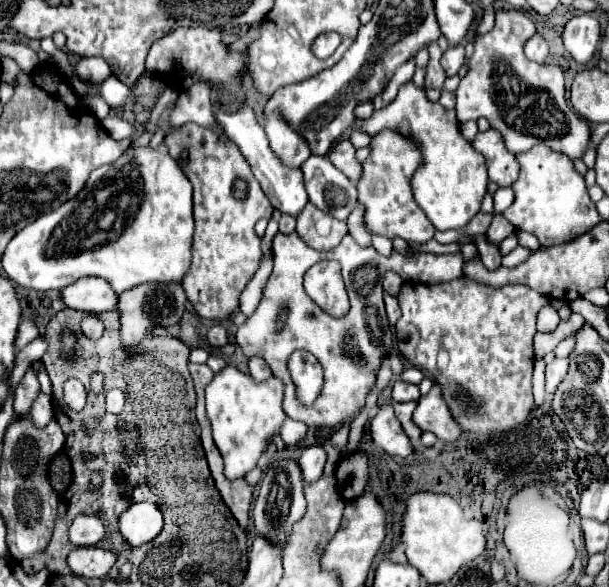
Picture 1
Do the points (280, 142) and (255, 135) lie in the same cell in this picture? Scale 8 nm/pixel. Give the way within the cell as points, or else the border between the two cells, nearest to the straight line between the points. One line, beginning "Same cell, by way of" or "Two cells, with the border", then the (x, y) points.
Two cells, with the border (262, 121), (262, 125), (264, 126), (269, 141), (270, 149), (276, 154), (276, 157), (280, 159), (282, 165), (288, 166), (289, 168), (300, 169)

